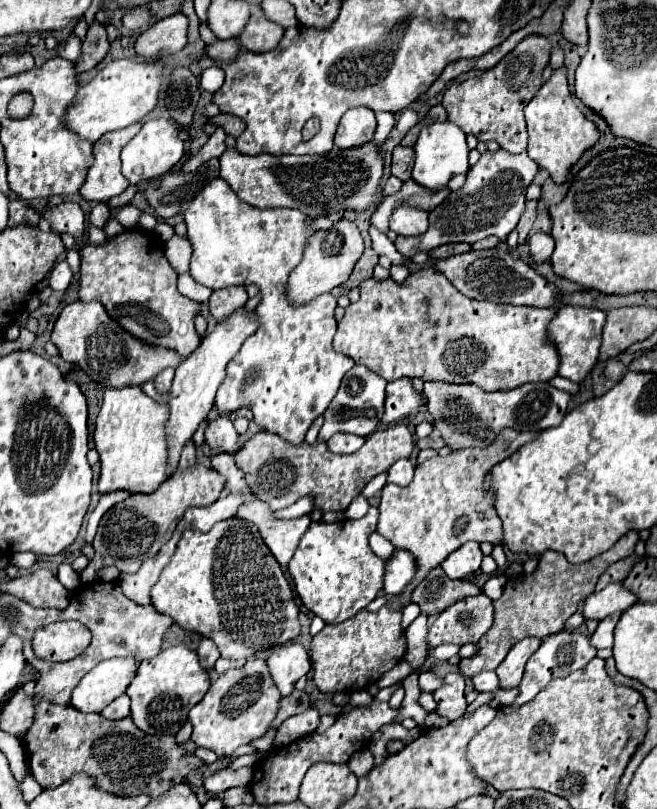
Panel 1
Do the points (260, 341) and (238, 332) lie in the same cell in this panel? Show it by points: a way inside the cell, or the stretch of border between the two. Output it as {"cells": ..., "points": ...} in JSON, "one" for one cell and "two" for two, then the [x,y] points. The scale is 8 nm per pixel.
{"cells":"two","points":[[219,388],[225,379],[227,364],[239,352],[243,342],[257,331],[258,322],[254,311]]}

